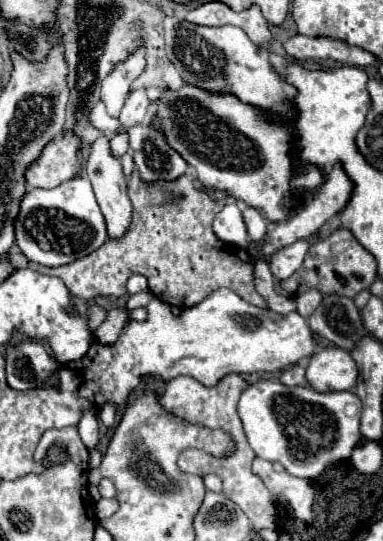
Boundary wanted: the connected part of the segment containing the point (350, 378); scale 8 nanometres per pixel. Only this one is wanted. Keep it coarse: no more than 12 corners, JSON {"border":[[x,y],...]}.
{"border":[[330,346],[310,356],[306,382],[318,392],[350,390],[356,362]]}

